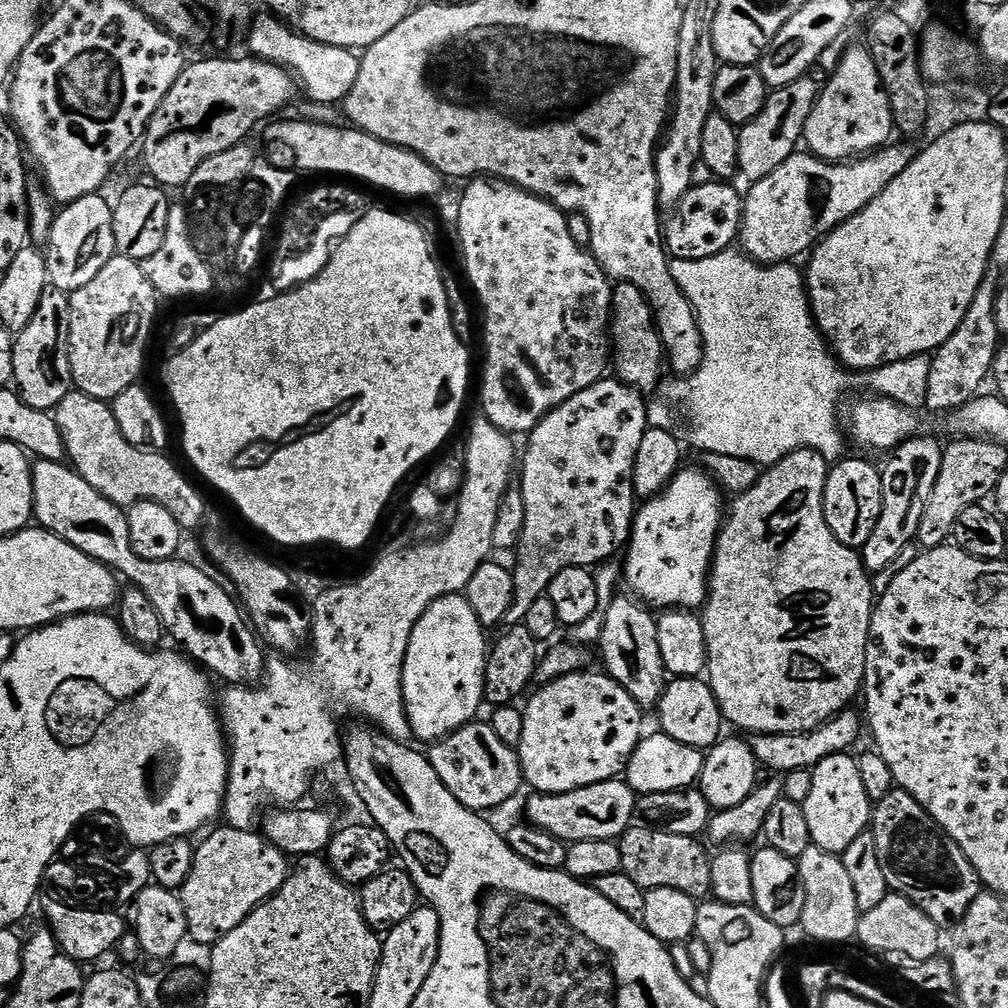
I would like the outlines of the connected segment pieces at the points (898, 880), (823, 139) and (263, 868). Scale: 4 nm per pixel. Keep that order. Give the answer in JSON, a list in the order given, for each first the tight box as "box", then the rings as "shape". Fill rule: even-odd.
[{"box":[870,788,982,926],"shape":[[[900,788],[875,801],[870,831],[878,846],[878,863],[888,883],[889,893],[906,898],[935,924],[955,926],[966,910],[982,894],[982,885],[974,866],[951,838],[941,832],[932,815]]]},{"box":[803,47,894,162],"shape":[[[849,47],[836,72],[827,77],[804,127],[803,143],[813,156],[829,162],[848,162],[867,156],[893,139],[894,123],[886,90],[867,47]]]},{"box":[179,828,290,946],"shape":[[[215,828],[207,833],[209,836],[204,841],[199,841],[190,878],[186,878],[179,893],[186,910],[188,935],[205,946],[218,943],[257,906],[269,900],[287,882],[290,871],[289,857],[259,831]]]}]

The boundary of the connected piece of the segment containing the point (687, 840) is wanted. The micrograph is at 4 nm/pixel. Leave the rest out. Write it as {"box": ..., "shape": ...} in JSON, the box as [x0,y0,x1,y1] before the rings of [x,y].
{"box":[618,826,712,901],"shape":[[[633,826],[620,837],[618,843],[622,854],[622,870],[645,890],[649,888],[682,890],[682,894],[690,894],[692,900],[703,901],[712,891],[710,852],[700,845],[701,841],[695,836],[674,834],[665,829],[663,832],[660,829],[663,827],[652,827],[656,828]]]}

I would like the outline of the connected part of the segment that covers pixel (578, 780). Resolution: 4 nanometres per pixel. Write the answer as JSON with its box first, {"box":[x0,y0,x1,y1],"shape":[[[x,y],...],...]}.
{"box":[518,670,645,793],"shape":[[[600,670],[592,671],[575,672],[537,687],[527,697],[528,705],[523,705],[522,742],[518,755],[527,787],[537,793],[569,792],[615,780],[627,769],[628,758],[640,744],[645,731],[645,713],[611,676]]]}

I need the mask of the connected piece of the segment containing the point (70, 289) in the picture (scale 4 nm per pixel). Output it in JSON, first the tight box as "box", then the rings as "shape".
{"box":[46,195,117,294],"shape":[[[103,195],[84,196],[72,204],[63,205],[53,224],[52,233],[46,245],[48,279],[51,287],[69,294],[77,292],[110,258],[117,255],[114,246],[112,225],[112,204],[103,200]]]}

